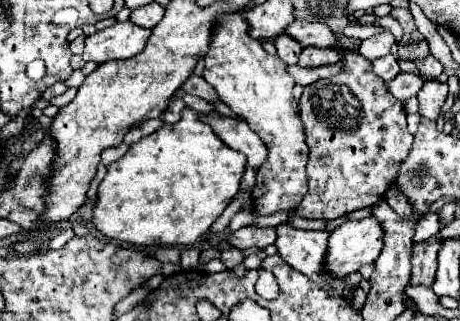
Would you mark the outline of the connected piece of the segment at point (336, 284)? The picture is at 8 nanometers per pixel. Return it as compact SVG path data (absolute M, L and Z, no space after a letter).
M290 224L276 226L276 248L278 254L298 272L306 274L322 290L336 290L338 296L344 296L346 280L332 278L324 268L324 254L328 244L326 230L298 230Z

